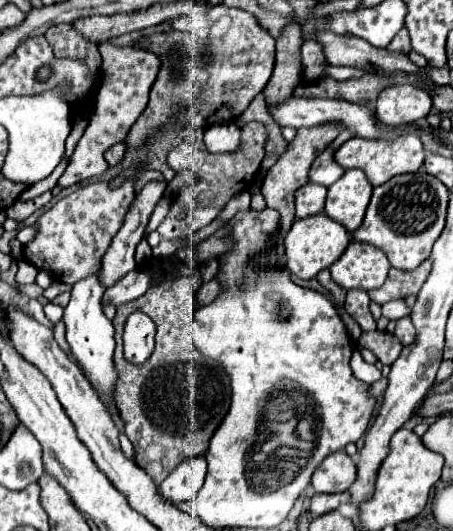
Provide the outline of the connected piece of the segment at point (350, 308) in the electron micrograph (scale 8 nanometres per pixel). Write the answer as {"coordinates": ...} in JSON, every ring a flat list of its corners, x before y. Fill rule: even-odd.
{"coordinates":[[350,290,348,296,346,296,346,312,360,324,362,332,368,332,368,330,376,330,376,320,372,318,370,314,370,298,364,290]]}

